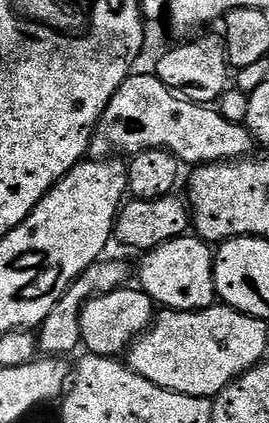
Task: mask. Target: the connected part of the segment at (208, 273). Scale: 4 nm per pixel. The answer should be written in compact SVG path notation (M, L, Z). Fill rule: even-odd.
M187 234L164 242L159 248L145 253L141 260L137 283L141 291L154 299L155 305L176 312L199 312L214 307L214 252L211 245L199 240L197 235Z

